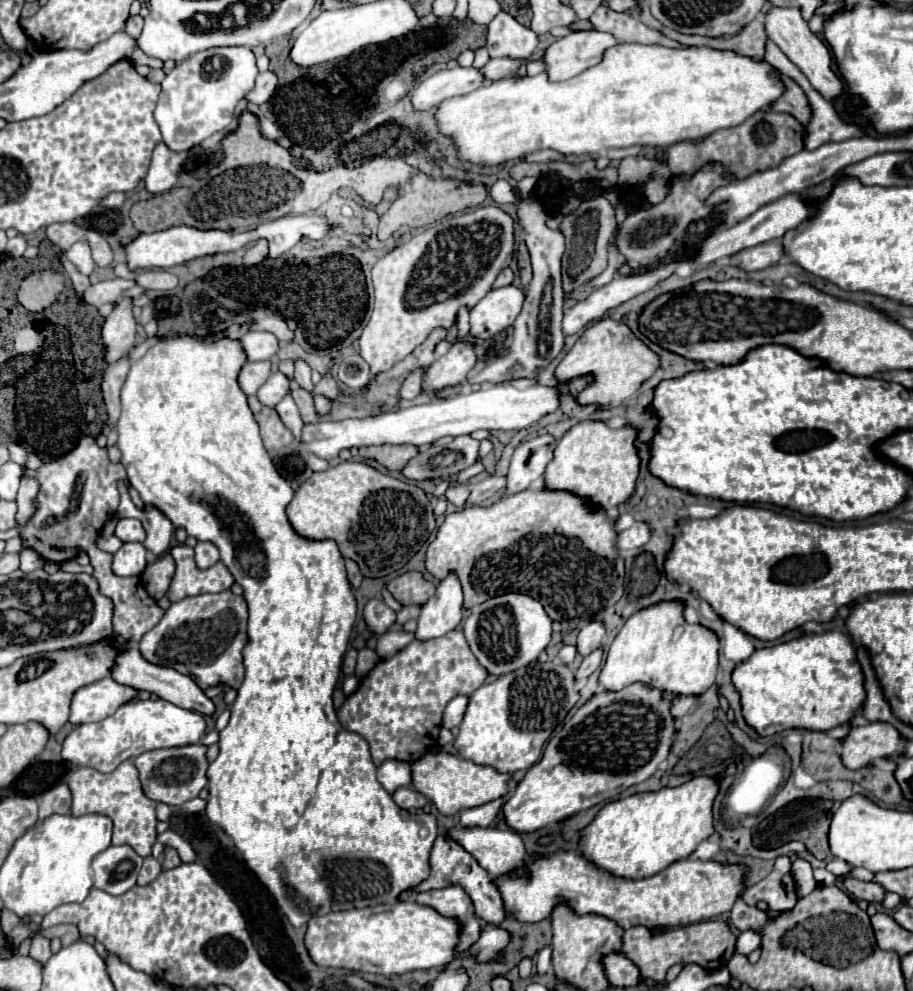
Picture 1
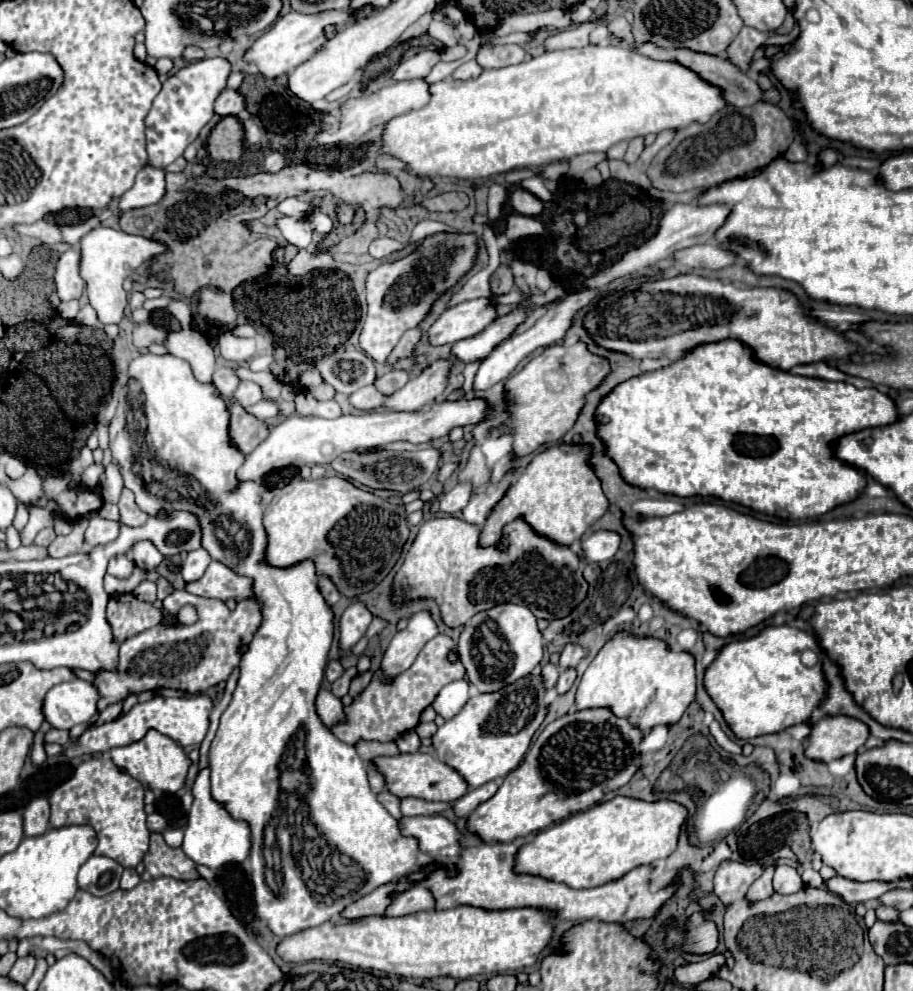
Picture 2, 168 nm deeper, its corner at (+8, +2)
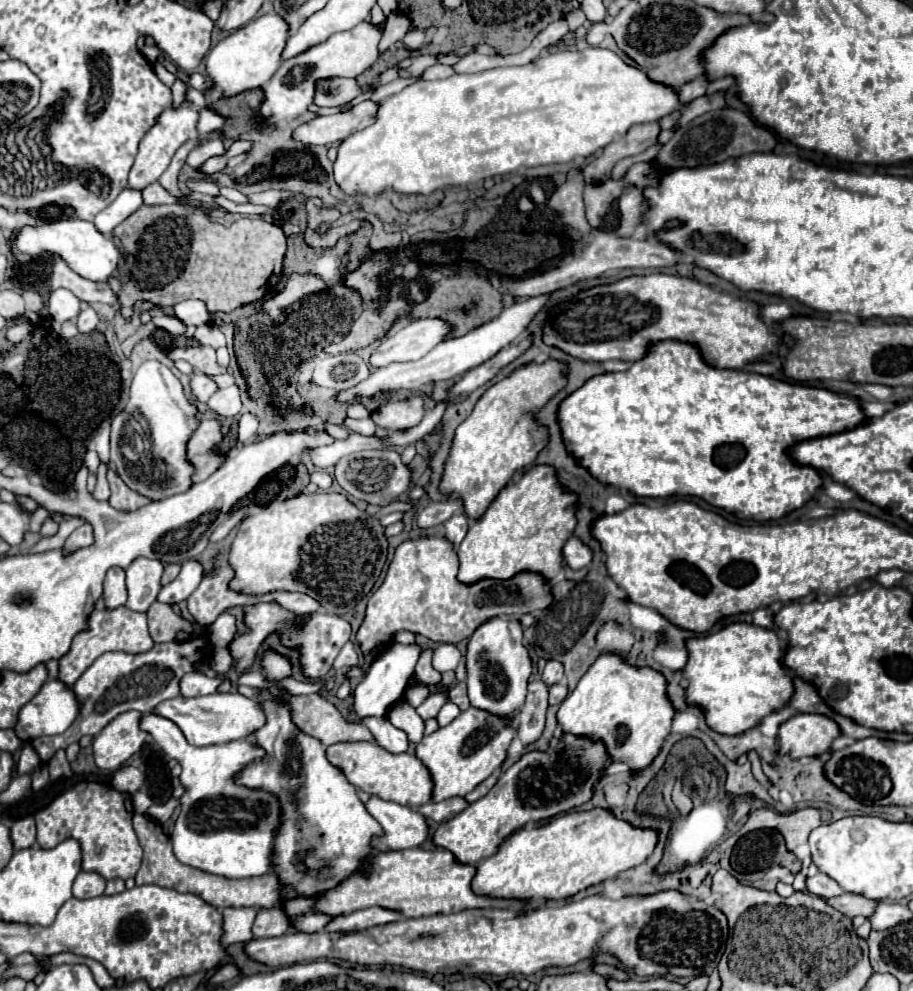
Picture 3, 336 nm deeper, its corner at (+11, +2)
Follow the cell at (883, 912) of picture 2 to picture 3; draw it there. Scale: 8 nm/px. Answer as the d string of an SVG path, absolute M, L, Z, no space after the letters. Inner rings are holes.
M844 894L844 896L836 896L832 900L828 900L828 904L832 904L836 910L840 910L844 916L848 918L854 918L858 914L862 916L872 916L876 912L876 906L878 902L876 900L870 900L862 894Z

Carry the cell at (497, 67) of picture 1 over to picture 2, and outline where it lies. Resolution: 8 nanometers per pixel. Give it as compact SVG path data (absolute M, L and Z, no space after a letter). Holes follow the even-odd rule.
M469 60L469 62L463 62L463 64L453 72L453 76L459 78L459 80L471 80L471 78L477 78L481 72L483 72L483 68L481 68L475 60Z

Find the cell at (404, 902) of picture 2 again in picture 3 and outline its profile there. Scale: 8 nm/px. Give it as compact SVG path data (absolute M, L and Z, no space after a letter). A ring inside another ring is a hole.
M372 906L372 908L364 908L364 910L356 910L348 916L336 916L326 930L328 932L358 932L364 928L372 928L378 924L388 924L388 922L396 922L400 920L402 914L396 910L388 910L388 908L380 908L380 906Z

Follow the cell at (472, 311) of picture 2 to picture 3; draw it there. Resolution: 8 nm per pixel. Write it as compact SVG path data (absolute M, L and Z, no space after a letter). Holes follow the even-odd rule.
M442 318L416 320L382 342L380 348L370 356L370 364L376 368L384 368L390 362L418 360L442 340L446 340L452 330L454 326Z

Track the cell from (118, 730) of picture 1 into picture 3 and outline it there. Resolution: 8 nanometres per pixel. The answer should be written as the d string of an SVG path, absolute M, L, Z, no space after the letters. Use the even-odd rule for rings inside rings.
M238 692L230 694L212 694L212 696L178 696L172 700L160 702L152 714L172 720L182 734L188 738L194 746L212 746L212 744L226 744L230 740L238 740L260 728L264 724L264 712L260 712L260 704L256 700L250 700Z

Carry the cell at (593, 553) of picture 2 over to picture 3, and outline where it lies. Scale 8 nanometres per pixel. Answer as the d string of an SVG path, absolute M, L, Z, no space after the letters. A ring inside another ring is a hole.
M572 536L568 542L566 542L566 548L564 548L564 556L566 556L566 562L572 570L580 570L580 568L586 568L590 562L592 562L592 548L586 546L580 538Z

